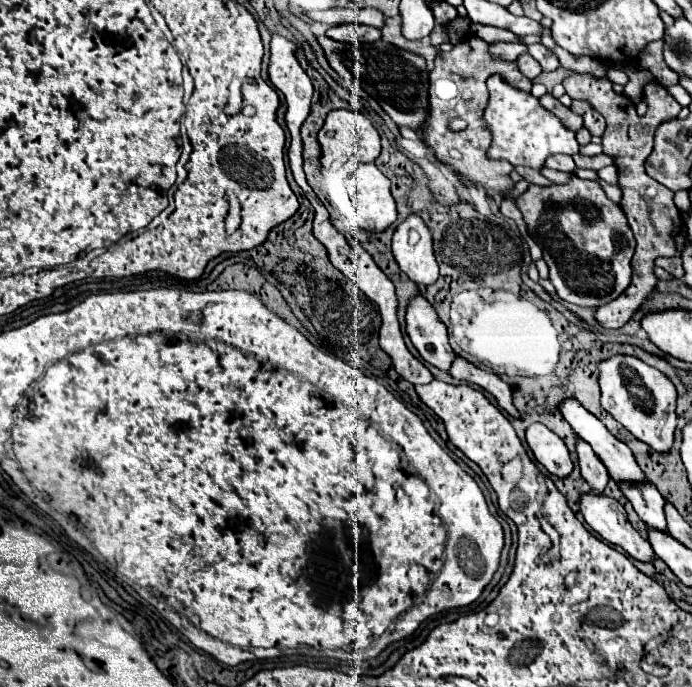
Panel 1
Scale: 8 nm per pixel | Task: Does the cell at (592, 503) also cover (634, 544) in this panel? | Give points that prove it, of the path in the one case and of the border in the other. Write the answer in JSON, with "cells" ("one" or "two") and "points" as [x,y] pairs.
{"cells":"one","points":[[623,532]]}

